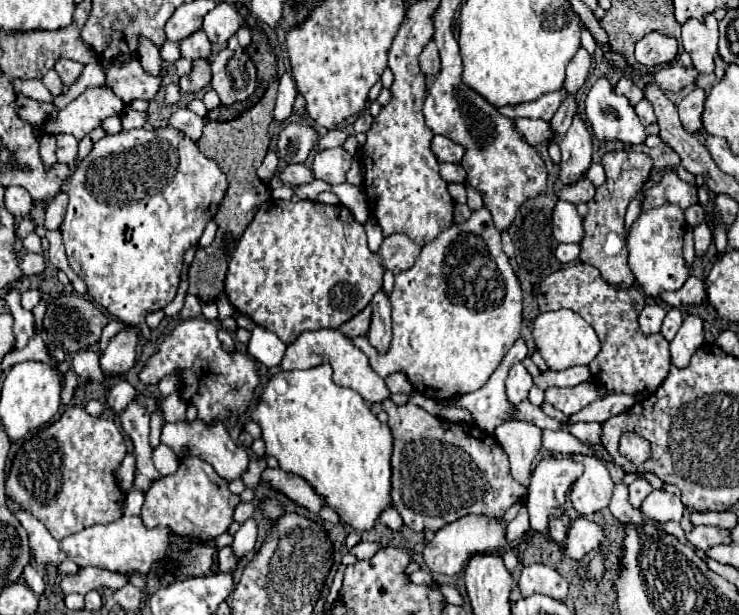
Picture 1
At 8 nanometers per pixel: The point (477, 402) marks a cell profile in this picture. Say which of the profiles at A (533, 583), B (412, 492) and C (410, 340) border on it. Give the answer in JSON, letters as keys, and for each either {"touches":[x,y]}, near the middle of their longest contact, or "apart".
{"A":"apart","B":{"touches":[482,429]},"C":{"touches":[494,370]}}

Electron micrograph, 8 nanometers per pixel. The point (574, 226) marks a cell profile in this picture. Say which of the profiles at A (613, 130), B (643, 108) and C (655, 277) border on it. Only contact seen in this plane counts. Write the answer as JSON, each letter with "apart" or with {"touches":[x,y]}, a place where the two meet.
{"A":"apart","B":"apart","C":"apart"}

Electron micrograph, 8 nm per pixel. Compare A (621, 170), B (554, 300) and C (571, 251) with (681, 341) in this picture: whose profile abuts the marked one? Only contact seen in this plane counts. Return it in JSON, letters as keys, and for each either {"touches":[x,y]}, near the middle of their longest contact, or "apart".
{"A":"apart","B":{"touches":[669,353]},"C":"apart"}

